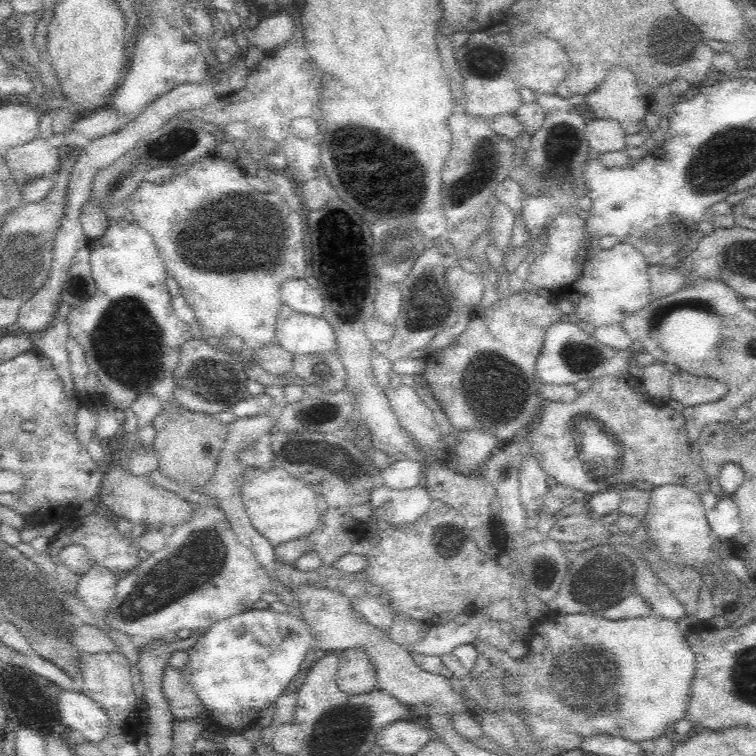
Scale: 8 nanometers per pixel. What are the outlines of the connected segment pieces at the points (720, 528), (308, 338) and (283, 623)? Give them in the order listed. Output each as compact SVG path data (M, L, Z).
M728 496L719 499L714 507L707 510L707 519L714 534L722 540L729 540L740 532L738 507Z
M282 304L275 325L274 341L293 355L325 353L335 348L332 325L322 315L294 311Z
M254 608L212 624L188 650L188 662L181 669L202 704L217 715L217 723L246 734L245 710L260 712L286 692L315 643L312 629L299 614Z

